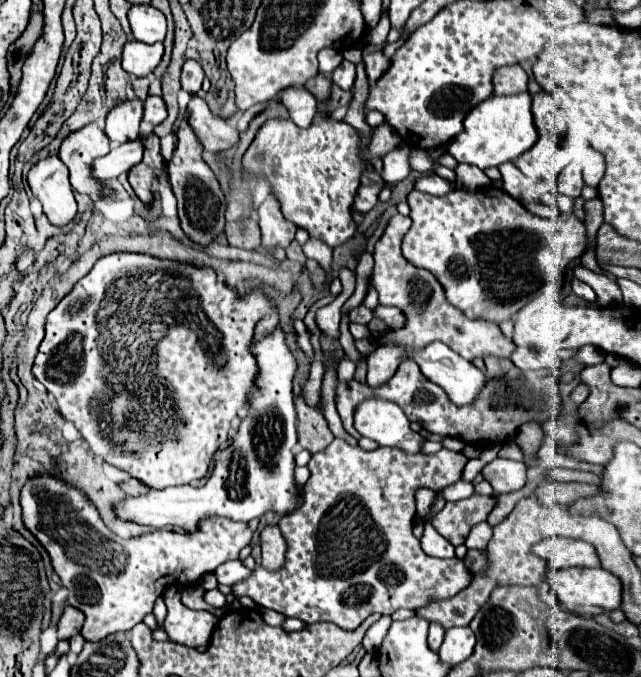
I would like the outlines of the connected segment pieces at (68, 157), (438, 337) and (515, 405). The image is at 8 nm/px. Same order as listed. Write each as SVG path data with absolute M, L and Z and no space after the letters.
M94 123L74 131L62 141L58 157L70 171L70 183L74 191L90 195L92 199L114 193L112 187L104 187L104 183L94 179L92 175L94 159L106 155L108 151L110 151L110 141L106 133Z
M396 213L388 221L382 237L374 245L374 287L378 291L378 301L380 305L398 307L402 315L406 317L402 327L386 331L384 335L380 335L380 339L376 339L376 343L378 345L394 343L394 345L402 345L408 349L416 349L432 341L442 341L460 357L470 359L470 361L478 357L486 357L486 355L508 357L514 351L514 343L502 337L496 323L464 317L456 307L452 307L446 301L444 289L440 287L438 279L430 271L424 271L404 259L400 243L408 229L410 229L410 217Z
M406 359L398 365L394 377L380 385L378 389L370 389L366 383L360 385L356 381L350 381L348 385L342 383L336 389L336 407L340 411L344 429L354 437L360 439L360 433L352 427L352 417L356 407L366 401L372 399L372 395L376 395L374 399L384 399L384 401L392 401L398 407L402 407L402 411L406 413L406 417L410 421L418 421L426 431L430 433L440 433L440 435L450 435L450 437L458 437L466 443L474 443L476 447L484 447L488 443L502 443L506 437L514 435L516 429L526 423L526 421L540 421L546 423L550 417L560 413L560 395L558 395L558 381L556 377L548 375L546 379L546 387L542 385L528 385L524 381L524 377L500 377L496 381L488 381L484 393L480 395L480 399L474 405L468 407L456 407L452 403L448 403L448 397L444 395L444 391L424 379L422 371L418 369L418 365L412 359Z

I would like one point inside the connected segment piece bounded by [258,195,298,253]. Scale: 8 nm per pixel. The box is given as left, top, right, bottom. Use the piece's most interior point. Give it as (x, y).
(276, 232)

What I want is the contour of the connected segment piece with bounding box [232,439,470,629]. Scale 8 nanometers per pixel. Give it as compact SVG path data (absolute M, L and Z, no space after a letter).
M334 439L324 451L314 453L308 463L310 479L304 487L304 507L280 519L280 529L284 529L284 535L288 539L288 555L284 569L272 573L262 573L254 569L254 575L236 583L232 587L232 593L238 597L248 595L258 605L280 611L286 617L302 619L304 623L332 621L342 629L354 629L370 613L392 615L396 609L420 607L432 597L444 599L456 595L456 591L464 589L470 583L470 571L466 569L464 562L456 557L439 559L426 555L420 541L412 535L412 525L416 507L420 517L424 519L430 511L434 491L458 481L466 461L468 459L462 453L448 449L442 449L432 455L404 455L404 451L392 447L364 451L360 447L350 447L342 439Z

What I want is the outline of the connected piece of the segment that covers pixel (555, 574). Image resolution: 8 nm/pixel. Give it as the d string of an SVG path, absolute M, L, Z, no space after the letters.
M598 567L598 569L558 569L550 571L548 583L552 587L554 597L560 601L560 605L566 611L572 611L576 615L600 615L610 613L622 605L622 581L612 575L610 571Z

